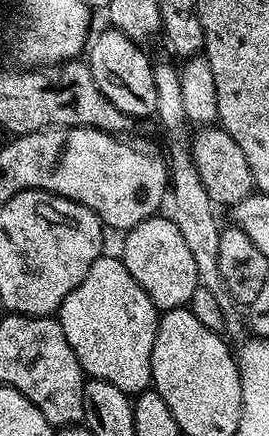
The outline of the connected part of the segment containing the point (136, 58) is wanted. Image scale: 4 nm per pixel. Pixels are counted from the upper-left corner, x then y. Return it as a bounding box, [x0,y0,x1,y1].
[86,28,158,120]

